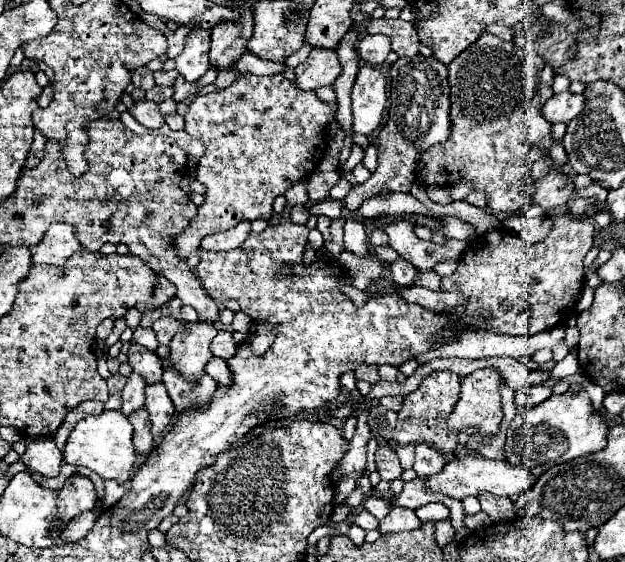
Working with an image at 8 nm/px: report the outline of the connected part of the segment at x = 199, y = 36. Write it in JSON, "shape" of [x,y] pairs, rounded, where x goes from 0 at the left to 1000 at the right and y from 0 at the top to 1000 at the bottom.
{"shape":[[[307,53],[294,71],[294,89],[282,103],[262,110],[262,125],[282,125],[301,146],[314,146],[336,121],[336,53]]]}

